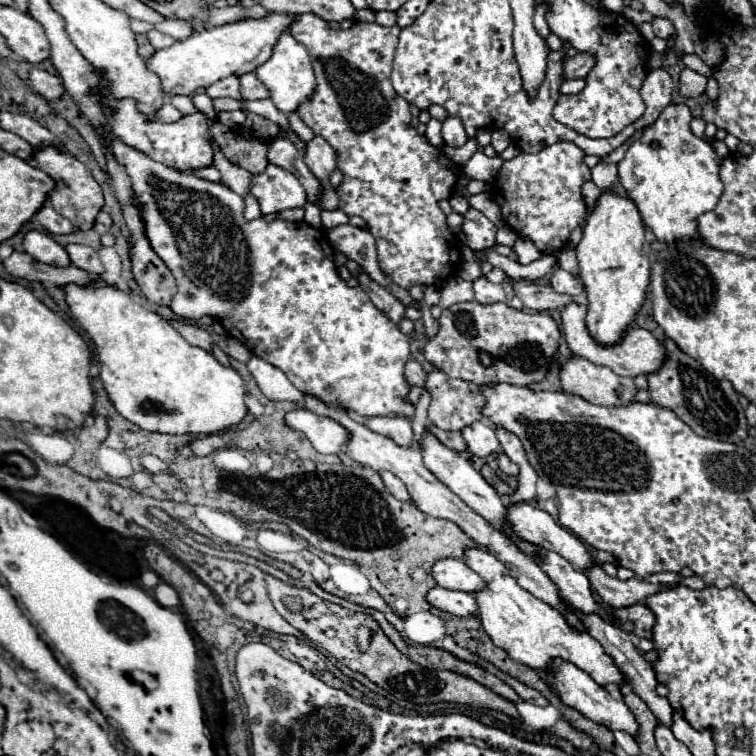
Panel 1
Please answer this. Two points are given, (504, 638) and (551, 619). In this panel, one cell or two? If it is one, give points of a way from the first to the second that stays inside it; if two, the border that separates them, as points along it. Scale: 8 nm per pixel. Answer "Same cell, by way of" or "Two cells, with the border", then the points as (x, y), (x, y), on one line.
Same cell, by way of (527, 628)

